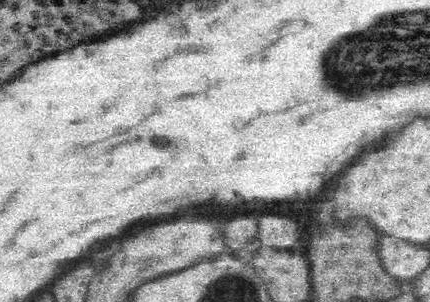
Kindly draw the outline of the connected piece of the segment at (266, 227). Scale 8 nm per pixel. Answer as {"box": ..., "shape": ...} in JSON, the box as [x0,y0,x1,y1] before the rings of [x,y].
{"box":[256,215,300,248],"shape":[[[265,215],[256,219],[258,223],[257,239],[274,248],[291,248],[299,246],[300,231],[291,219],[277,215]]]}

